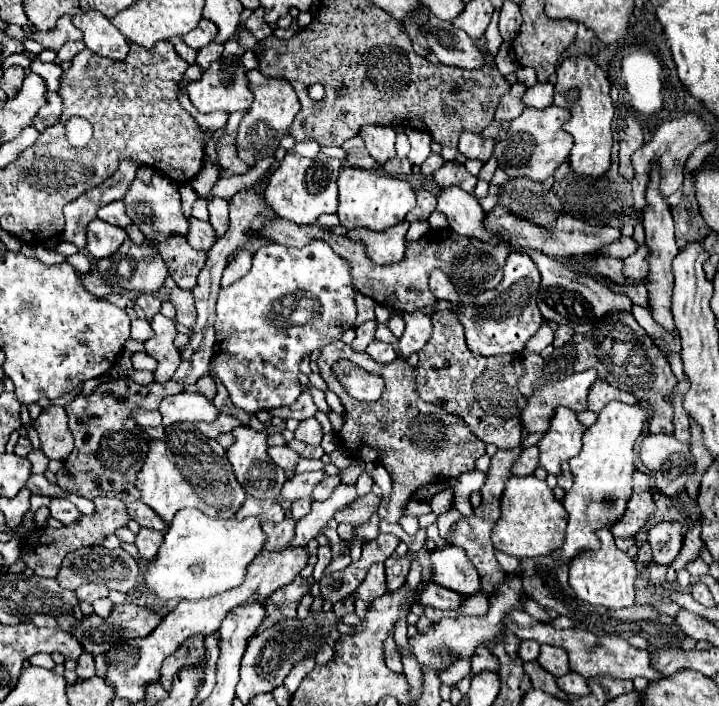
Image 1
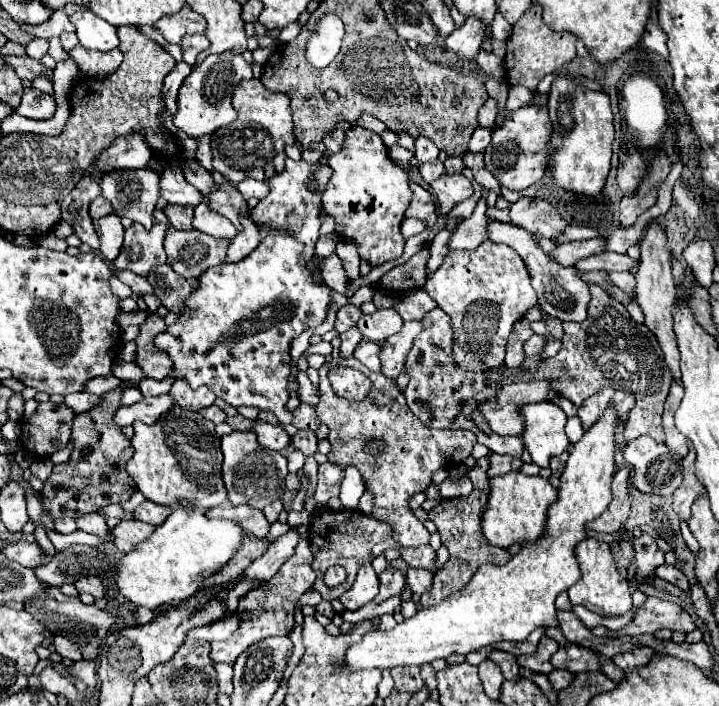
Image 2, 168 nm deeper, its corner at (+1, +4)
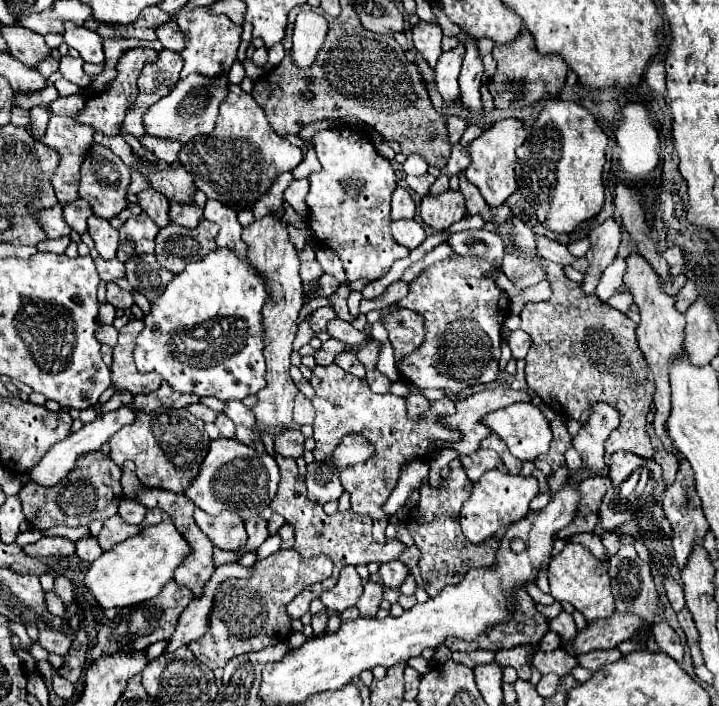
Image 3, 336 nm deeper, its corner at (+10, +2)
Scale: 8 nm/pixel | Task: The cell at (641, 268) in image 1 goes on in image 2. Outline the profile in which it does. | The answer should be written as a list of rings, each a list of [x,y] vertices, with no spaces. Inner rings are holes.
[[[597,253],[595,257],[587,257],[583,261],[577,261],[575,267],[579,271],[629,271],[633,267],[633,259],[619,253]]]

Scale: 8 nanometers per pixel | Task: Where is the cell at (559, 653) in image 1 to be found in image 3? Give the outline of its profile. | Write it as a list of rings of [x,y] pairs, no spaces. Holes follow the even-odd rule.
[[[522,645],[522,647],[514,647],[514,649],[500,649],[496,653],[496,663],[514,667],[518,677],[528,681],[532,677],[532,665],[528,659],[536,651],[538,651],[538,645]]]

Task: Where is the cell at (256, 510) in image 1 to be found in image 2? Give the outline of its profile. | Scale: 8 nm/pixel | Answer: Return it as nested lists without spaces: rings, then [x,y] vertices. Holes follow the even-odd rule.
[[[231,503],[219,505],[215,509],[209,509],[205,513],[205,517],[235,521],[243,529],[243,535],[265,537],[267,531],[269,531],[269,523],[267,523],[265,515],[263,515],[263,511],[257,511],[257,509],[247,507],[247,505],[239,505],[239,507],[233,507]]]

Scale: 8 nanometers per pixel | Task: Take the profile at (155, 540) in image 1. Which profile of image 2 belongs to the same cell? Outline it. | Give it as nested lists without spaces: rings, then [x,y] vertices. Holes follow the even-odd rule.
[[[123,519],[111,533],[113,533],[113,545],[121,553],[131,551],[139,541],[147,539],[155,531],[153,525],[143,523],[143,521],[127,521]]]

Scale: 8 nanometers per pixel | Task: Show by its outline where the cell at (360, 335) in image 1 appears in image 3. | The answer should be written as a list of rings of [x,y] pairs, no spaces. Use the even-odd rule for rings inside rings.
[[[328,339],[326,343],[322,343],[322,347],[318,349],[318,355],[316,355],[316,363],[318,365],[330,365],[334,363],[334,357],[338,353],[342,353],[346,349],[346,345],[340,341],[340,339]]]

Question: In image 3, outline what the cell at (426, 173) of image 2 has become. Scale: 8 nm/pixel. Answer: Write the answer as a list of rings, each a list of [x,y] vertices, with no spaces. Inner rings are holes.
[[[426,173],[426,175],[422,175],[422,177],[412,177],[412,175],[408,175],[408,177],[406,177],[406,183],[408,183],[408,187],[410,187],[414,193],[418,193],[418,195],[422,197],[422,195],[426,195],[426,193],[430,191],[430,187],[432,187],[432,183],[434,183],[434,175],[430,175],[430,173]]]

